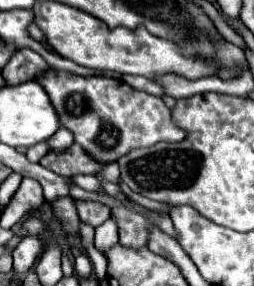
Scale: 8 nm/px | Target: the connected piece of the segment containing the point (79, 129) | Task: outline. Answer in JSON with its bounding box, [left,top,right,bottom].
[35,69,185,165]

